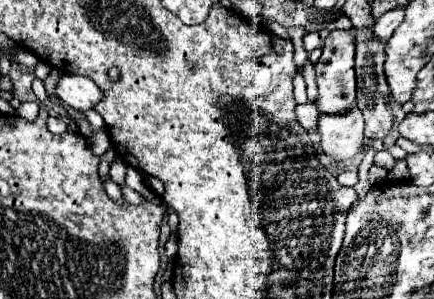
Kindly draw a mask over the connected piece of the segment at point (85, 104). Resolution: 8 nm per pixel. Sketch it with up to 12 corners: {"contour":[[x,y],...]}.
{"contour":[[64,73],[56,95],[78,111],[102,99],[94,81]]}

